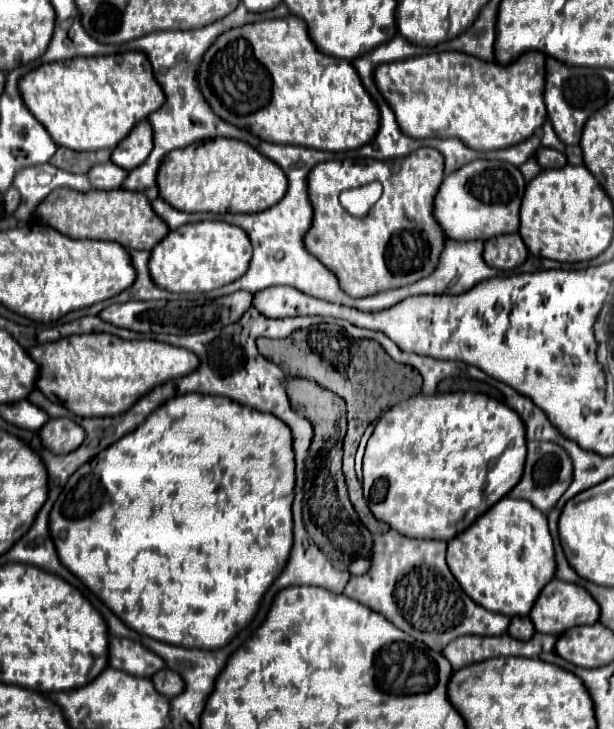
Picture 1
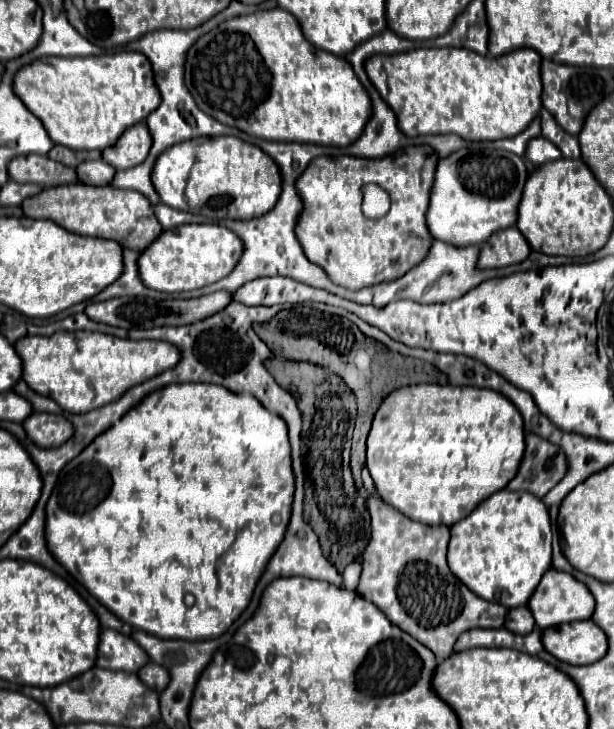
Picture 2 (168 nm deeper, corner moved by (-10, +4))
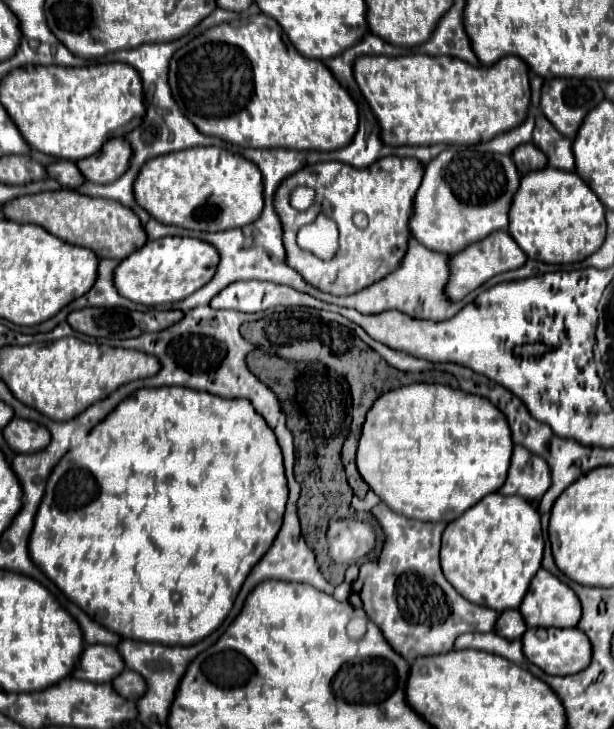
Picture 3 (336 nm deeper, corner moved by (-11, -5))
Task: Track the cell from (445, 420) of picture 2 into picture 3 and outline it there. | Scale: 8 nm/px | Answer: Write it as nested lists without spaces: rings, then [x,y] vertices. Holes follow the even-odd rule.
[[[410,384],[410,386],[396,388],[396,390],[382,394],[368,410],[366,420],[362,424],[360,440],[358,440],[356,466],[358,466],[358,472],[364,478],[364,482],[382,498],[382,502],[386,502],[386,506],[390,510],[396,510],[398,514],[404,514],[408,518],[416,518],[422,522],[426,520],[426,522],[448,524],[448,522],[456,520],[464,510],[474,506],[482,496],[496,492],[504,484],[504,474],[508,474],[508,458],[510,456],[512,456],[512,436],[508,434],[508,422],[504,422],[504,414],[500,414],[500,410],[496,410],[496,406],[492,402],[488,402],[486,398],[468,394],[464,390],[444,386],[444,384]]]

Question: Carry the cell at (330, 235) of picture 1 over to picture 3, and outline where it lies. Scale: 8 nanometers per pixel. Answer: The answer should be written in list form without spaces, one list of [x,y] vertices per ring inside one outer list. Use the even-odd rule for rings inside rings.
[[[386,156],[366,168],[352,168],[342,162],[318,162],[286,176],[274,196],[274,210],[284,230],[282,238],[286,248],[286,264],[298,270],[298,274],[310,286],[336,296],[354,294],[384,278],[400,264],[402,256],[406,254],[410,234],[408,218],[412,214],[412,198],[420,186],[422,174],[422,164],[416,158]],[[300,184],[314,188],[316,202],[320,202],[306,212],[294,210],[288,202],[290,190]],[[320,210],[332,214],[340,230],[340,252],[330,262],[320,260],[296,244],[298,228],[310,224]]]

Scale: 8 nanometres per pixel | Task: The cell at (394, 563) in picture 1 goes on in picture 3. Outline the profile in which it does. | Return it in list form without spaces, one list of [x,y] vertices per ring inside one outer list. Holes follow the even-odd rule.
[[[384,502],[376,504],[372,514],[380,522],[386,542],[376,562],[360,566],[360,580],[356,584],[362,586],[358,598],[368,618],[382,630],[382,636],[396,654],[412,662],[418,656],[450,652],[458,634],[494,630],[498,612],[462,598],[442,574],[438,558],[442,522],[410,520],[392,512]]]

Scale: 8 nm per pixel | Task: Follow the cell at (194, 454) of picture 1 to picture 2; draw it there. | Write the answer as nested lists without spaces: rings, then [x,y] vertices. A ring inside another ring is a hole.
[[[183,383],[183,385],[167,385],[151,395],[147,395],[139,405],[135,405],[135,409],[131,409],[121,421],[117,421],[109,431],[105,431],[103,435],[99,435],[83,453],[79,453],[73,461],[69,461],[65,465],[65,469],[61,471],[59,475],[59,481],[49,497],[49,503],[47,503],[47,545],[51,549],[51,553],[55,553],[55,559],[93,595],[99,599],[99,603],[103,603],[107,609],[111,609],[111,613],[115,613],[121,621],[129,623],[131,627],[135,629],[141,629],[141,631],[147,631],[151,635],[155,633],[189,633],[189,635],[157,635],[157,637],[179,637],[179,639],[185,639],[185,641],[205,641],[205,639],[215,639],[219,635],[223,635],[235,621],[237,617],[247,609],[247,605],[251,603],[253,599],[253,591],[255,591],[255,585],[261,577],[261,573],[265,571],[269,559],[273,557],[275,549],[279,547],[279,543],[283,541],[285,537],[285,531],[287,531],[287,525],[289,525],[289,519],[291,519],[291,505],[293,505],[293,493],[295,493],[295,473],[293,473],[293,467],[291,467],[291,445],[289,445],[289,435],[287,435],[287,423],[267,411],[257,397],[253,395],[237,395],[221,385],[211,385],[211,383]],[[191,593],[195,597],[195,605],[193,607],[187,607],[185,605],[185,595]]]

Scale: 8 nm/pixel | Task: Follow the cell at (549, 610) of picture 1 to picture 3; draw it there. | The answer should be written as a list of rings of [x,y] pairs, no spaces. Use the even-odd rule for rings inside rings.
[[[540,568],[532,578],[518,610],[530,628],[568,628],[576,626],[576,618],[580,618],[580,602],[576,602],[576,594],[572,594],[564,582],[560,582],[544,568]]]

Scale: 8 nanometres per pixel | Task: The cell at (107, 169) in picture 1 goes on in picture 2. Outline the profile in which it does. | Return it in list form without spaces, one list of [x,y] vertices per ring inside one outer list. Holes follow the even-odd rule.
[[[85,161],[77,167],[77,173],[85,185],[111,185],[117,171],[105,161]]]

